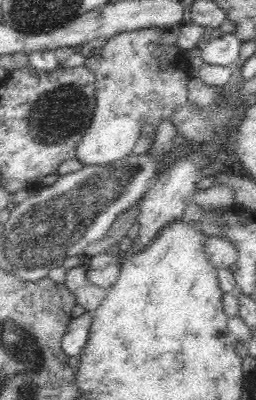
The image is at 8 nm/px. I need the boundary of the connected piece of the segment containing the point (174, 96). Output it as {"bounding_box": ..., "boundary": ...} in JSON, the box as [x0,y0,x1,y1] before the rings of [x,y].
{"bounding_box":[75,28,187,165],"boundary":[[[138,28],[115,33],[98,49],[100,61],[91,69],[94,74],[96,107],[87,132],[75,148],[75,158],[83,165],[104,165],[133,154],[137,140],[142,141],[141,122],[157,129],[161,118],[169,120],[173,112],[187,102],[187,82],[184,53],[175,56],[165,70],[159,67],[159,42],[168,31]]]}

